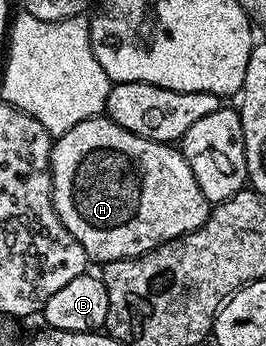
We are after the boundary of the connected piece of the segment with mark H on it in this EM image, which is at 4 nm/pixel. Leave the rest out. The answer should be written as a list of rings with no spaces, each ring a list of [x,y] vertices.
[[[104,114],[78,122],[78,126],[70,126],[66,134],[55,137],[52,146],[52,201],[62,226],[82,242],[82,250],[86,250],[89,261],[100,260],[101,265],[111,260],[141,256],[167,240],[198,230],[210,211],[208,200],[198,182],[194,182],[194,170],[190,170],[179,147],[142,138],[118,126]]]

